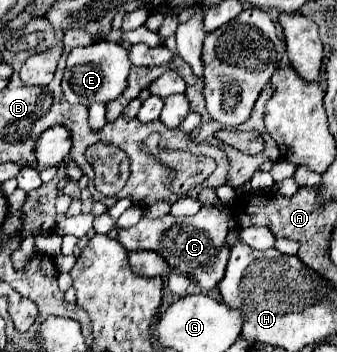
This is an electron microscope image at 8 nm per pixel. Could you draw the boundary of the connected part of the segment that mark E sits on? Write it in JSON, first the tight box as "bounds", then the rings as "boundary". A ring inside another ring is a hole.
{"bounds":[62,41,130,107],"boundary":[[[98,41],[86,47],[74,47],[68,53],[64,79],[62,79],[62,91],[68,103],[80,103],[90,107],[92,103],[108,103],[114,101],[122,89],[126,87],[126,77],[130,71],[130,59],[128,51],[112,41]]]}

